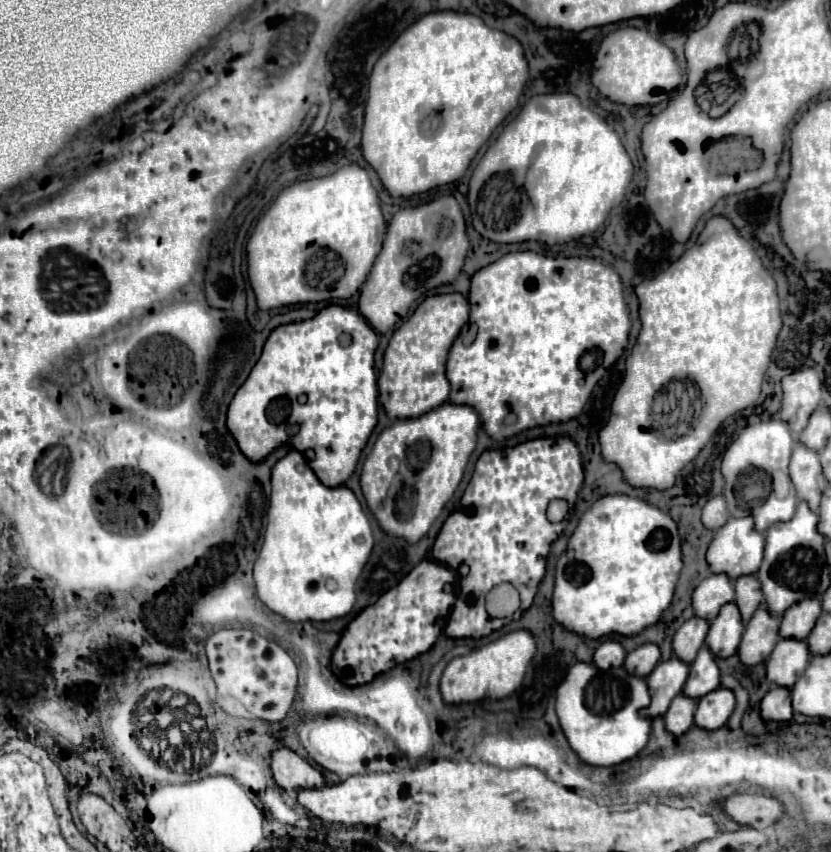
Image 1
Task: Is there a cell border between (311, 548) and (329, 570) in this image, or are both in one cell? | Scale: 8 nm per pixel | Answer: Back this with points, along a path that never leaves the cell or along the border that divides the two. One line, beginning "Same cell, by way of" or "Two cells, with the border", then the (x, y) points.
Same cell, by way of (319, 558)

